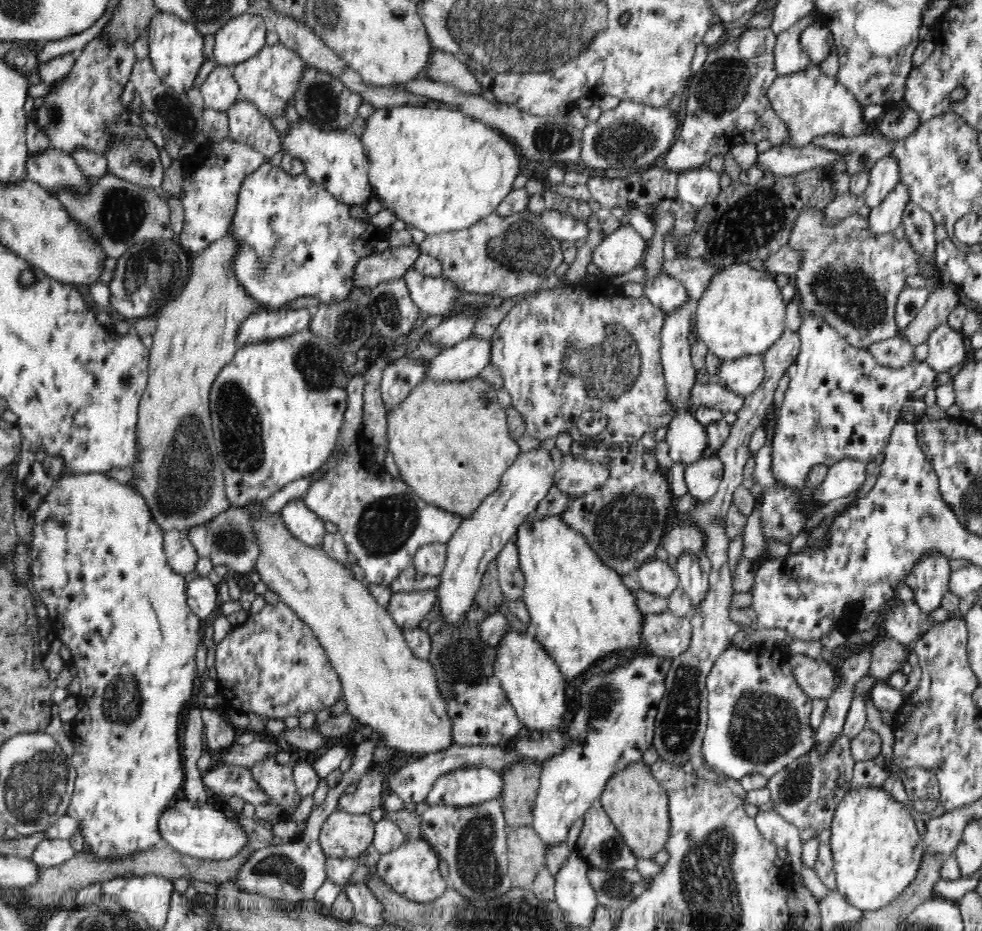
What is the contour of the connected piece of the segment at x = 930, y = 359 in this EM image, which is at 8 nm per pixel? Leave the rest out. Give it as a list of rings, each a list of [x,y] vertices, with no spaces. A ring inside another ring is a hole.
[[[946,323],[941,324],[928,338],[926,363],[936,371],[936,374],[949,372],[953,366],[960,367],[966,356],[964,340],[965,337],[960,331],[953,330]]]

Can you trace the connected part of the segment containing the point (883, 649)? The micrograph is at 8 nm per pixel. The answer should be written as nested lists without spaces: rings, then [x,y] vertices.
[[[890,637],[876,644],[870,651],[868,675],[877,681],[886,681],[907,661],[909,647]]]

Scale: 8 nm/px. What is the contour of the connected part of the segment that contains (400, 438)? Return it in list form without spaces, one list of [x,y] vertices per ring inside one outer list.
[[[479,376],[468,378],[468,380],[458,380],[458,382],[452,382],[451,380],[434,380],[433,378],[425,377],[422,378],[414,388],[410,388],[408,396],[406,396],[398,406],[386,410],[386,439],[388,439],[386,450],[390,451],[392,457],[394,457],[394,462],[396,462],[396,466],[398,466],[399,479],[410,486],[412,491],[428,504],[448,510],[450,513],[459,514],[463,519],[468,518],[468,516],[480,506],[480,503],[485,500],[488,494],[495,492],[496,488],[500,486],[503,472],[516,460],[516,457],[520,455],[518,443],[508,436],[506,409],[500,406],[496,393],[497,389],[489,382],[482,380]]]

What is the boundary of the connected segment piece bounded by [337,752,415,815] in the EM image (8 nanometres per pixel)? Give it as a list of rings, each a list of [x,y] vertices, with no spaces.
[[[394,752],[390,760],[368,766],[358,778],[354,792],[344,793],[337,808],[352,815],[370,814],[377,808],[385,811],[384,798],[392,793],[389,778],[414,760],[404,753]]]

